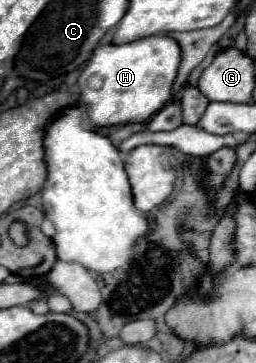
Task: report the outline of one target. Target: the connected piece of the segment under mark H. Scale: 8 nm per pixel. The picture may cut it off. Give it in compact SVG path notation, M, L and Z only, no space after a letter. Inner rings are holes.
M149 36L129 42L125 46L97 46L85 64L85 72L79 76L81 104L85 106L93 126L117 126L133 122L149 122L167 100L171 100L171 86L181 62L179 44L169 36ZM91 78L99 78L99 88L89 84Z

